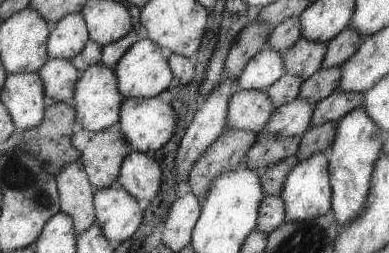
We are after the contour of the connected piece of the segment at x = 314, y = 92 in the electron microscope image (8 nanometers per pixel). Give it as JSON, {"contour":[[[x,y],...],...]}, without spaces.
{"contour":[[[341,67],[329,70],[319,69],[303,83],[299,98],[313,102],[313,106],[324,101],[339,89],[341,73]]]}

